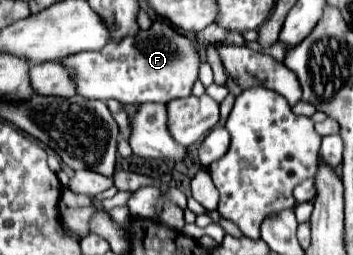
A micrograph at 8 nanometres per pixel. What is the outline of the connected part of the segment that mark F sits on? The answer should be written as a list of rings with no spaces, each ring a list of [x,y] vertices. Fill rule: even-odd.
[[[156,19],[150,29],[140,29],[122,41],[112,41],[98,51],[76,53],[62,63],[70,65],[76,75],[76,93],[90,99],[116,99],[126,105],[136,103],[166,103],[178,97],[188,97],[198,81],[200,51],[196,41],[180,35],[168,21]]]

